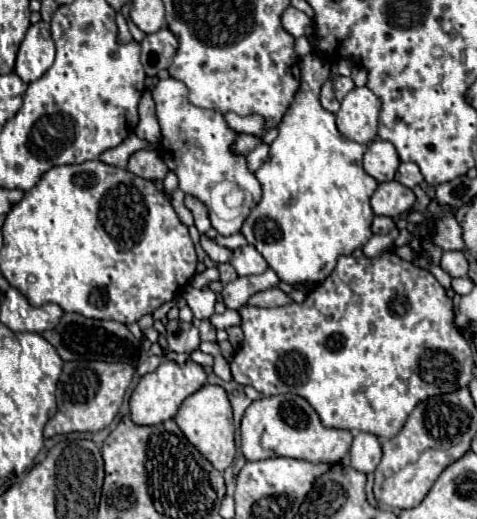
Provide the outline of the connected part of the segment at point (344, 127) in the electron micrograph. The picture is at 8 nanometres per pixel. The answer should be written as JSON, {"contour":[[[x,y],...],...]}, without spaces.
{"contour":[[[355,87],[341,101],[337,113],[337,129],[351,141],[369,143],[377,137],[379,99],[369,87]]]}

